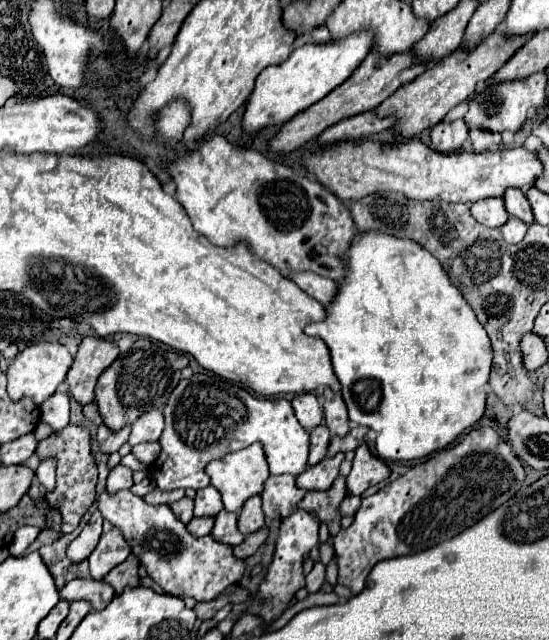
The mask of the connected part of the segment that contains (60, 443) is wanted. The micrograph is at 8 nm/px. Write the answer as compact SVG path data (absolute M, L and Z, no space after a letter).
M70 422L66 428L54 432L46 440L42 440L36 448L36 454L40 460L48 460L48 458L56 460L56 488L54 488L54 492L48 492L46 496L52 504L58 504L58 508L60 508L60 514L62 514L60 532L70 534L78 526L84 512L88 512L96 500L98 468L96 468L96 460L90 452L90 432L86 426Z

